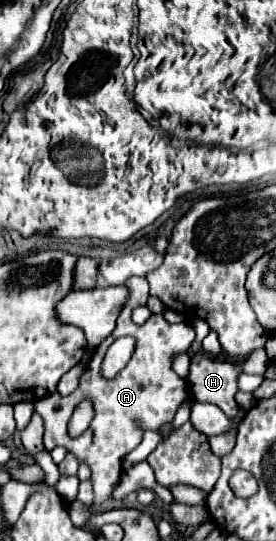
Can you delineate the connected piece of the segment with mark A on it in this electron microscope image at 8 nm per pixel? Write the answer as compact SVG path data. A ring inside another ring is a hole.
M133 277L125 283L125 287L129 287L131 295L129 295L129 301L125 303L125 307L121 309L117 327L93 353L85 373L79 379L77 391L73 391L67 397L61 397L57 393L57 395L43 397L41 401L35 401L35 411L41 415L43 425L45 425L45 439L43 439L45 449L51 451L53 447L63 445L67 451L75 453L79 457L79 461L87 461L91 465L91 469L93 469L91 481L93 481L93 495L95 495L93 507L99 507L101 503L111 499L111 493L115 491L115 485L121 479L123 457L127 453L131 453L141 443L143 431L147 431L147 429L157 431L163 423L173 421L177 407L189 397L189 393L187 393L189 387L179 375L175 375L175 371L171 369L171 361L177 353L183 353L191 347L191 343L195 341L195 329L189 323L169 325L159 315L149 317L143 325L135 325L131 321L131 311L135 307L147 303L149 285L147 285L145 277L143 279ZM123 335L135 337L135 351L133 351L129 363L119 371L119 375L115 379L105 379L101 375L101 363L103 363L105 351L115 339L123 337ZM83 399L89 399L93 403L95 417L93 417L89 429L83 433L83 437L71 439L67 435L67 421L69 421L73 409Z

